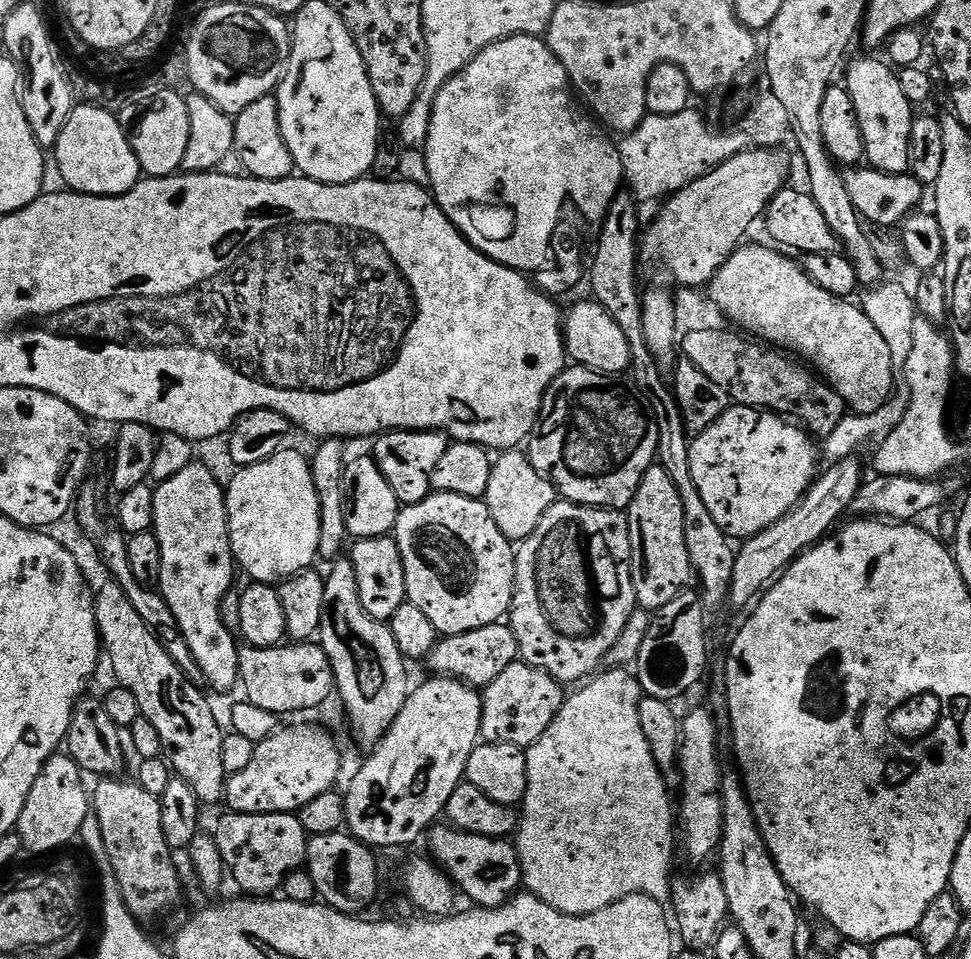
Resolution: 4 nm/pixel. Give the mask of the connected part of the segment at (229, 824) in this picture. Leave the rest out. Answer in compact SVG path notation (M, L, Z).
M232 812L220 820L214 839L229 877L236 879L241 893L252 898L268 898L279 893L284 879L291 872L299 872L308 858L308 841L299 815L287 812L274 814L242 814Z

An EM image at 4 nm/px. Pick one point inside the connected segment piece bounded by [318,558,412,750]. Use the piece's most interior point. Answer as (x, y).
(370, 675)

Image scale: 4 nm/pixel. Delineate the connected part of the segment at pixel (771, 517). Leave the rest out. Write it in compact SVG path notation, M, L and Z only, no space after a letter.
M730 406L690 444L690 474L714 522L736 542L774 526L799 504L817 475L813 437L785 417L758 408Z

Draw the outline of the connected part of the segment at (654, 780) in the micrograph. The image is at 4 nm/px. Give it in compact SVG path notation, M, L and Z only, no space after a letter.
M619 667L601 671L599 675L589 679L581 688L584 688L581 692L576 692L573 696L571 693L565 699L563 706L560 707L554 718L554 722L550 722L546 734L542 734L542 738L538 738L538 742L530 745L524 754L528 785L522 801L524 816L522 812L518 820L518 831L514 836L514 847L520 859L520 875L523 887L554 910L571 916L585 916L586 914L594 914L598 910L606 910L606 906L634 894L643 894L643 896L649 896L661 902L667 901L670 896L668 867L672 864L672 847L675 844L677 847L678 844L678 836L674 831L674 800L673 797L672 800L668 797L668 788L664 785L665 773L661 772L660 767L654 762L650 742L646 742L646 734L642 734L642 722L638 722L638 705L642 699L640 681L631 671Z

